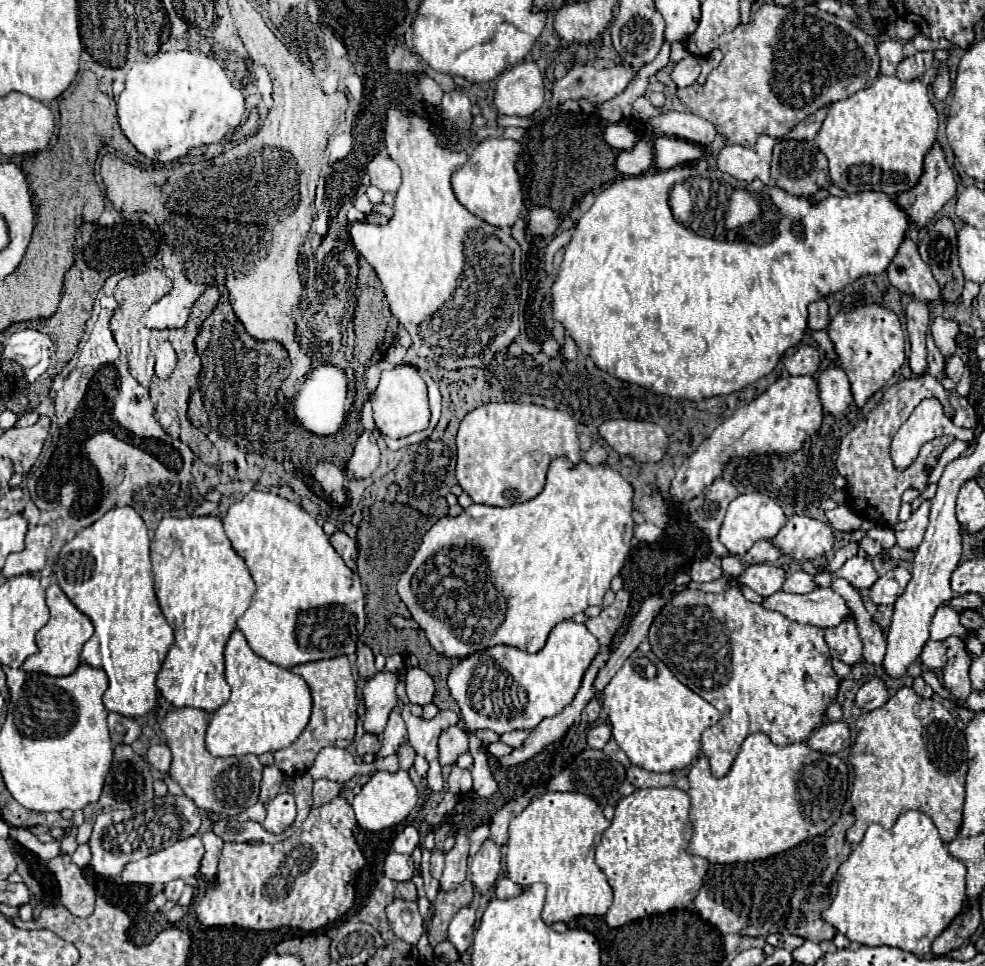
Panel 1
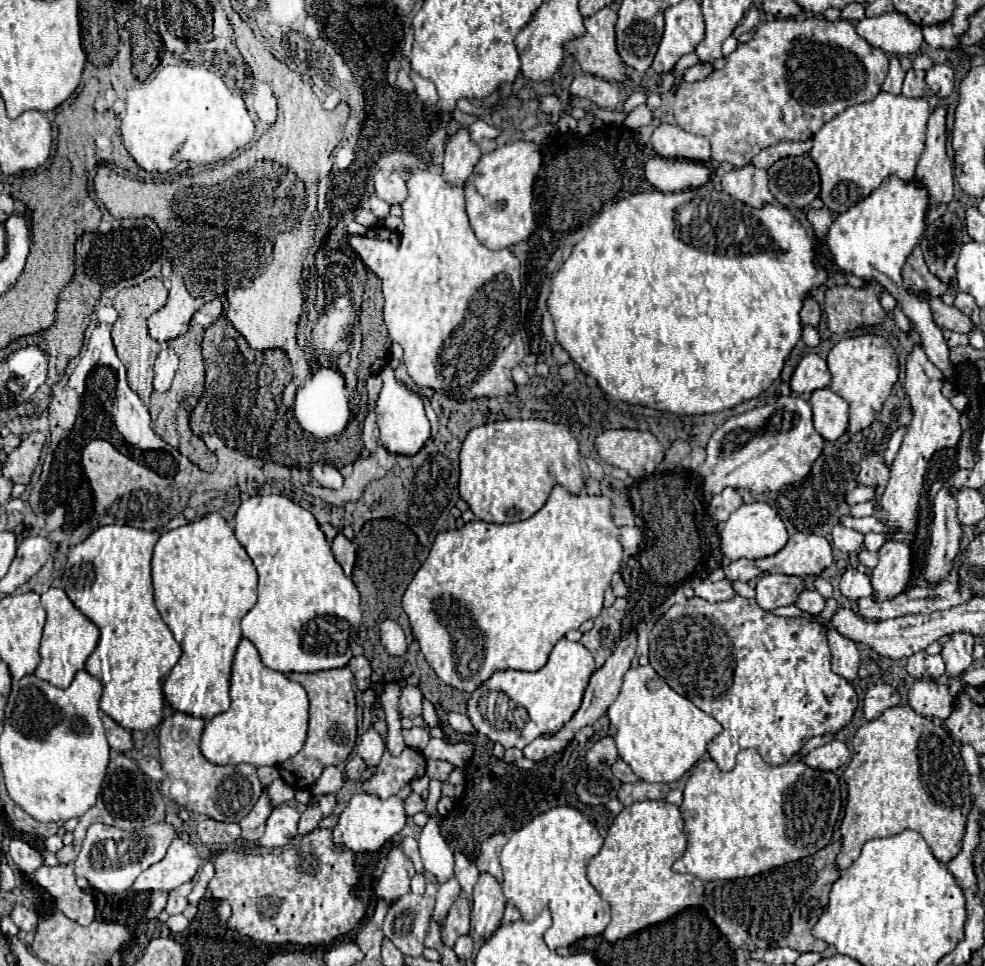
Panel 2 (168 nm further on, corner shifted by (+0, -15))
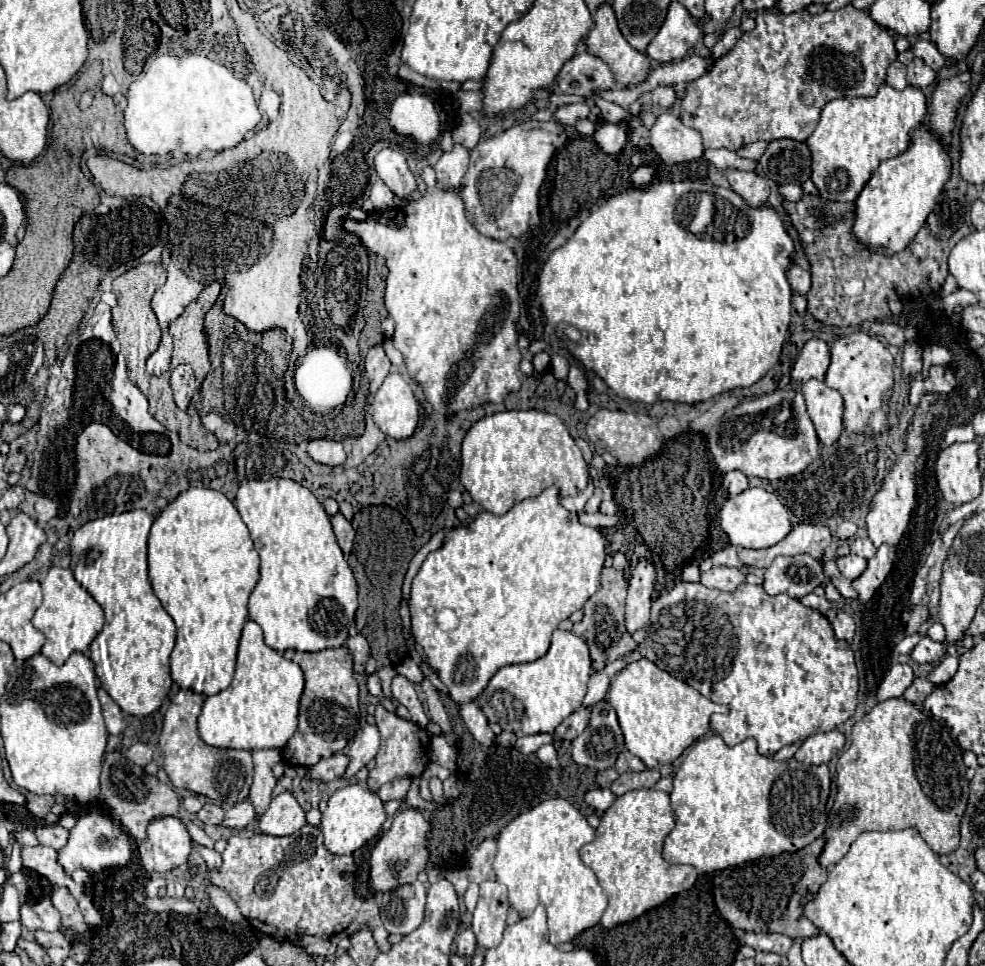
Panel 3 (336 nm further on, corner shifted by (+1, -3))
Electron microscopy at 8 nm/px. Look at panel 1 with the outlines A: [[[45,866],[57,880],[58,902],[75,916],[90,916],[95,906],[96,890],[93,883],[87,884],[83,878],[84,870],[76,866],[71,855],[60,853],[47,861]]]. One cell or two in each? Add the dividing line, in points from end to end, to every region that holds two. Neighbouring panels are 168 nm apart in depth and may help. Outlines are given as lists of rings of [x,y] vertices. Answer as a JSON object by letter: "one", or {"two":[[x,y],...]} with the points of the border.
{"A":"one"}

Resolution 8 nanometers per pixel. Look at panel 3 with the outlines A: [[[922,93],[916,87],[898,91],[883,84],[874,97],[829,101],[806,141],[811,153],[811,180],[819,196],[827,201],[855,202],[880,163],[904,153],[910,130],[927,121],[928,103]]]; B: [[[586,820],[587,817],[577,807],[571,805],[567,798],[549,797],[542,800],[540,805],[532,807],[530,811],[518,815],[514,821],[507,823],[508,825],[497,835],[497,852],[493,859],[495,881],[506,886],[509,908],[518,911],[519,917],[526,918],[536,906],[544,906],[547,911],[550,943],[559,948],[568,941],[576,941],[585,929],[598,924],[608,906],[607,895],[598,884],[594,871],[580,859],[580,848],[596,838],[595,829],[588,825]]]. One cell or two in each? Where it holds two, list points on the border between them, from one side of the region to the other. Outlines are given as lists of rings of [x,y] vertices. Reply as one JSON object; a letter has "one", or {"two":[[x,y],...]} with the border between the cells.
{"A":"one","B":"one"}

